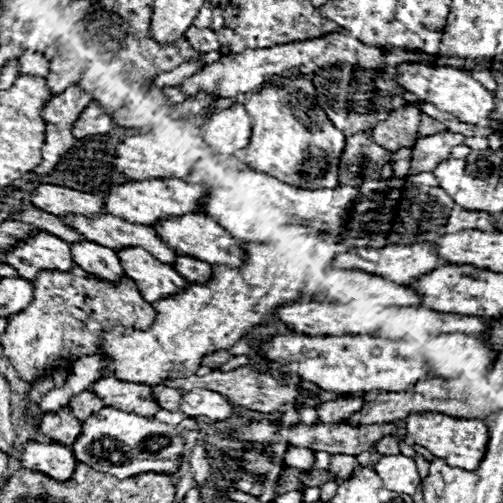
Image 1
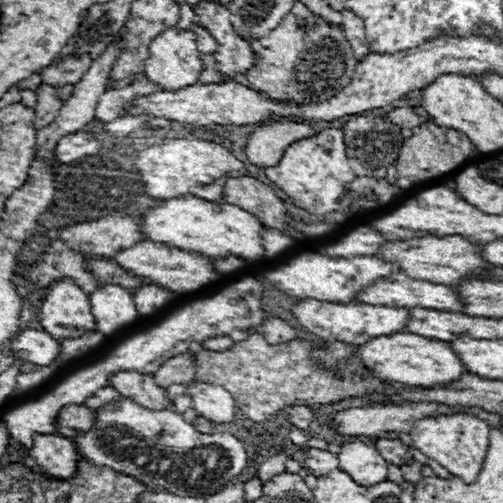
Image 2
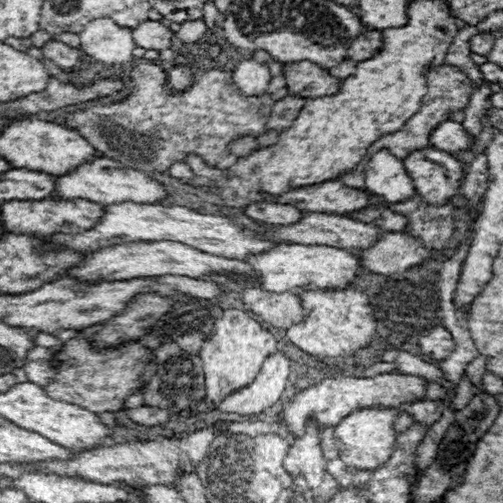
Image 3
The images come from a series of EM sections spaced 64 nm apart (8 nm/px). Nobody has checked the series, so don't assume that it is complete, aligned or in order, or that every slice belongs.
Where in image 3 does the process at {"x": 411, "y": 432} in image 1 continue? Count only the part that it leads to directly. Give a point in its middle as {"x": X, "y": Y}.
{"x": 2, "y": 75}

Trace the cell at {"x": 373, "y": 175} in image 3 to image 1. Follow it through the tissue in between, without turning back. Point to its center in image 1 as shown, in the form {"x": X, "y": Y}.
{"x": 93, "y": 258}

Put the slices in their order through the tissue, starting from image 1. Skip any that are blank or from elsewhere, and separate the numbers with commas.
1, 2, 3

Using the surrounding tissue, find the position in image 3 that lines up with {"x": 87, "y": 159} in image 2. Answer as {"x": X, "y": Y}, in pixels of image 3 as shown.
{"x": 425, "y": 335}

